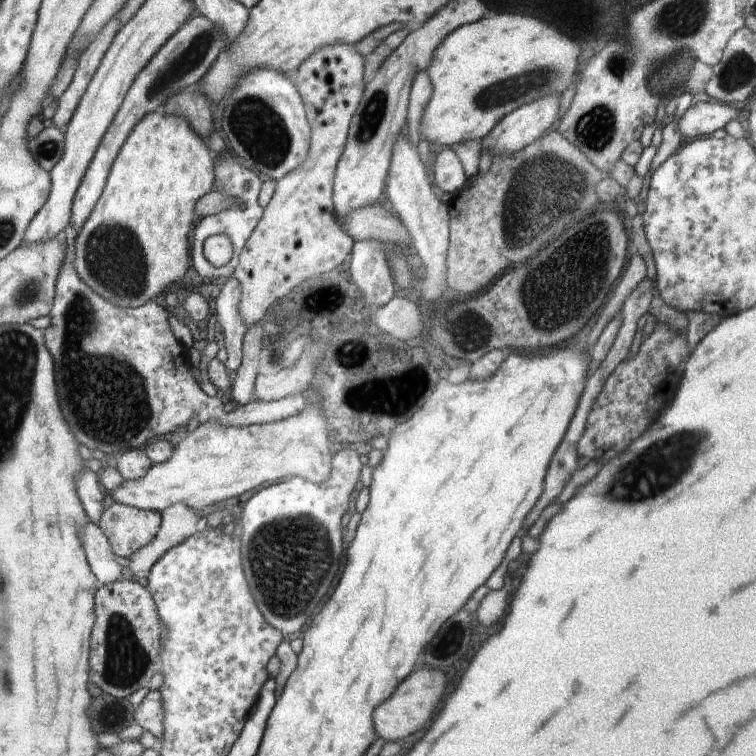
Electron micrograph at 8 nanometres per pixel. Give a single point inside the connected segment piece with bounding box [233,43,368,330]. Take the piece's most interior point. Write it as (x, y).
(298, 239)

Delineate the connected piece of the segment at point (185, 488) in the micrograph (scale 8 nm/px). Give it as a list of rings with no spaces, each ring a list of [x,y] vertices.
[[[311,390],[305,398],[305,409],[282,421],[244,427],[224,425],[217,419],[200,423],[174,446],[168,461],[152,463],[140,479],[124,479],[107,495],[108,501],[160,512],[177,503],[201,510],[209,504],[258,490],[266,482],[278,483],[288,477],[300,476],[310,483],[324,483],[331,474],[329,425],[322,412],[323,400]]]

